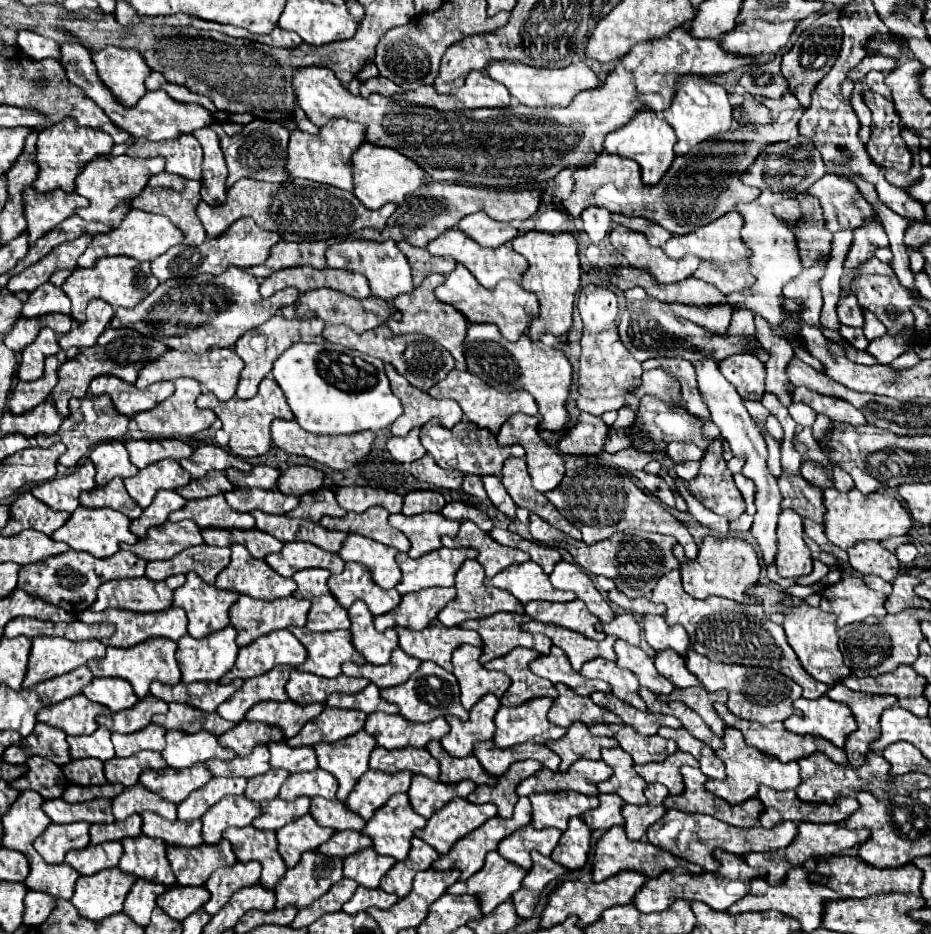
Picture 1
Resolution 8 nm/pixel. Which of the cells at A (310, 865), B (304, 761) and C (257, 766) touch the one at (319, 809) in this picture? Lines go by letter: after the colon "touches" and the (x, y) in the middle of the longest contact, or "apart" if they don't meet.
A: apart
B: apart
C: apart

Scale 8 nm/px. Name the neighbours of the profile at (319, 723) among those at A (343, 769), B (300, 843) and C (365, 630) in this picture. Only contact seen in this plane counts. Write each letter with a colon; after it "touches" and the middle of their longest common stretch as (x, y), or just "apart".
A: touches (338, 739)
B: apart
C: apart

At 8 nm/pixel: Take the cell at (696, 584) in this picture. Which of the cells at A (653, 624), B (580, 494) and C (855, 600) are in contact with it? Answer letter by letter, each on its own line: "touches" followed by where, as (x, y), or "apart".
A: apart
B: touches (685, 554)
C: apart

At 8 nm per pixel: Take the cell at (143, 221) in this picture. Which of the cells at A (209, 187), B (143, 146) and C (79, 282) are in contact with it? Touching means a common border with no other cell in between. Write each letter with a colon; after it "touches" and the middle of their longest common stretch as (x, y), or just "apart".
A: apart
B: apart
C: touches (114, 255)

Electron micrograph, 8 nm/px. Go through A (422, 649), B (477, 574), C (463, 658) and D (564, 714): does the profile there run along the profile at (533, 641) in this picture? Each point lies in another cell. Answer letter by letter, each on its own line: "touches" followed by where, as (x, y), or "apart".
A: touches (475, 631)
B: touches (491, 615)
C: touches (479, 656)
D: apart

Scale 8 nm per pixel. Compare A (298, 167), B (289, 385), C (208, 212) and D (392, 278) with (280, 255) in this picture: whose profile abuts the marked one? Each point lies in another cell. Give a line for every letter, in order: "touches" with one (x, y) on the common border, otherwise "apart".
A: apart
B: apart
C: touches (291, 241)
D: touches (325, 256)

